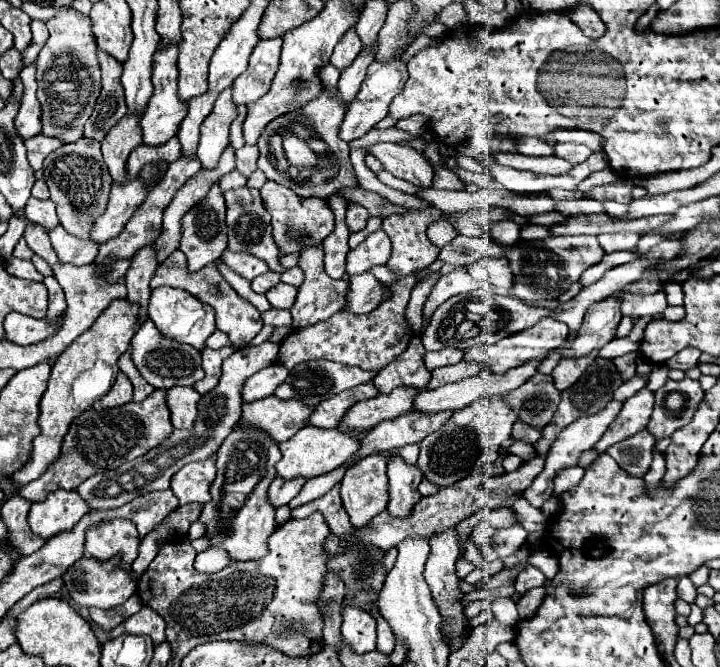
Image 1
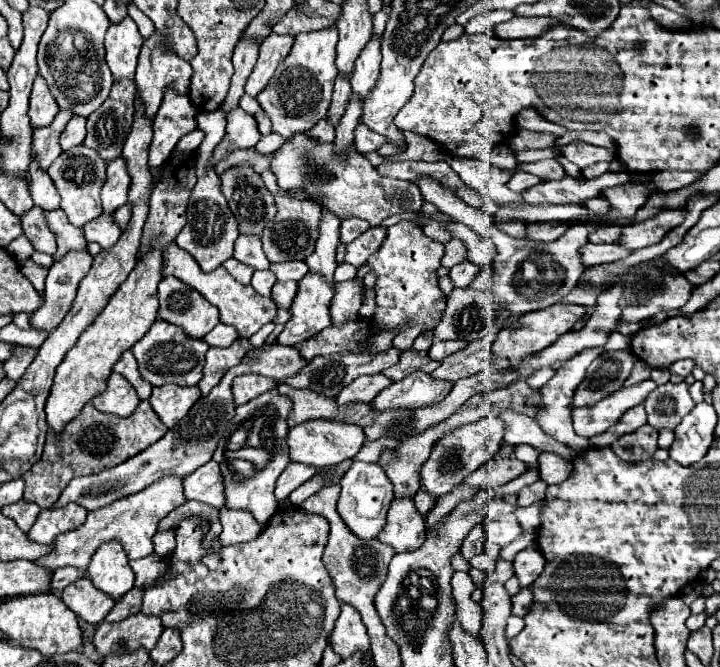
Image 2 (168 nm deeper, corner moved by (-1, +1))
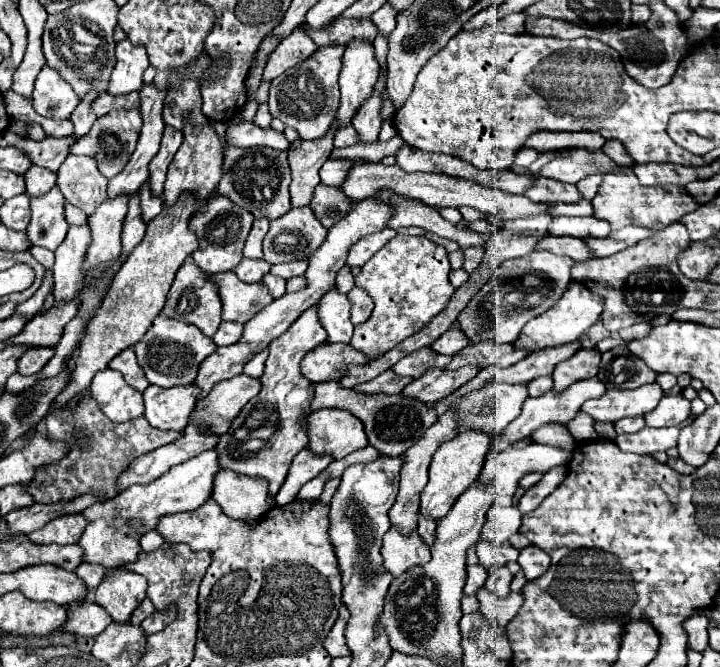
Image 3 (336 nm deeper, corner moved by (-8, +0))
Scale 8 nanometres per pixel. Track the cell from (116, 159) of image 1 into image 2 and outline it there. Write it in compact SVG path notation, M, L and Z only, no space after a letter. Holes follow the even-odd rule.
M117 156L107 166L107 182L101 190L103 212L115 212L127 202L131 186L131 176L127 174L127 162L123 156Z

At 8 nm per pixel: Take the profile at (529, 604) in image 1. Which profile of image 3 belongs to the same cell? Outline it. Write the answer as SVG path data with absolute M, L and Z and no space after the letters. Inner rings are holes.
M484 587L478 591L476 599L480 601L480 607L478 607L480 615L484 615L486 621L490 625L494 625L496 629L500 629L500 627L504 629L524 602L522 593L511 592L506 599L500 599L500 597L488 593Z

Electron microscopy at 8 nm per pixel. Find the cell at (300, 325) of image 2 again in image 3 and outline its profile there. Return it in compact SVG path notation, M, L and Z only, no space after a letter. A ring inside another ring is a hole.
M310 307L304 311L294 325L278 339L274 339L268 345L268 359L266 359L266 369L260 377L262 389L256 399L248 401L240 415L232 421L232 429L220 437L216 449L220 451L220 465L250 477L264 477L270 481L270 493L272 497L278 493L282 487L288 467L298 451L302 451L308 445L308 435L306 435L306 419L312 413L310 411L310 401L312 401L312 381L308 381L302 371L300 371L300 361L304 355L318 345L326 341L326 333L322 325L316 321L316 307ZM250 437L260 437L264 439L264 447L260 451L254 451L246 457L240 457L240 443L244 443Z

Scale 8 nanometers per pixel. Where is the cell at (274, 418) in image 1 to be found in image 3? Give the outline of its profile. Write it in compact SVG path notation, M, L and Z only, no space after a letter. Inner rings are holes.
M340 381L314 383L312 411L324 409L324 407L336 407L336 409L350 411L352 415L356 415L364 423L370 445L374 449L378 449L378 453L382 453L382 455L388 455L388 457L402 455L438 419L436 409L428 407L426 403L422 403L418 399L410 399L404 395L364 395L364 393L358 393L356 389L344 389L338 383Z

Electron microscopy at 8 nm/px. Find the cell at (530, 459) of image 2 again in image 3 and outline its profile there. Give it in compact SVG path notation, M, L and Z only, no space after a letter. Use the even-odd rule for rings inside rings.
M558 423L542 425L540 429L536 429L532 433L530 439L540 441L542 445L556 445L556 447L562 447L562 449L568 449L568 451L572 451L576 447L576 441L570 435L570 431L564 425L558 425Z

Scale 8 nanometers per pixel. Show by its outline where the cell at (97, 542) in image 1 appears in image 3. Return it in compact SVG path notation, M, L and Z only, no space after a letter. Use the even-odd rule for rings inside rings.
M110 569L108 581L96 589L96 605L104 607L116 623L128 623L134 609L146 599L146 579L126 569Z

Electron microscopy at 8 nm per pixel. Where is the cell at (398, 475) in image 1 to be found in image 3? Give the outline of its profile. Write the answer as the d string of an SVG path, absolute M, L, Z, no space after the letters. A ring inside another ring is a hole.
M388 529L382 543L382 557L384 567L394 577L398 577L416 565L428 563L430 549L428 545L424 545L418 533L412 533L412 537L404 537L398 529Z

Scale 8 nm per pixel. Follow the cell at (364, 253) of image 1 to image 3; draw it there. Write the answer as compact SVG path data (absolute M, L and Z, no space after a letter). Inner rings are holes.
M382 229L380 233L372 233L368 237L362 237L360 241L356 241L350 249L348 249L348 257L346 257L346 265L348 267L362 267L378 249L382 249L388 239L392 239L396 235L394 229Z

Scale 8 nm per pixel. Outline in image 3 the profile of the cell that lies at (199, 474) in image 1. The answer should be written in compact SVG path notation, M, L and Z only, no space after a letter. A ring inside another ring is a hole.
M222 469L216 475L212 499L222 507L230 519L254 521L274 507L268 493L268 481L260 477L238 475L236 471Z

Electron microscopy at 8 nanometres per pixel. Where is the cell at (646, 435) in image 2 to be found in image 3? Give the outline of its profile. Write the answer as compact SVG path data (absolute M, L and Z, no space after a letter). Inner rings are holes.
M692 414L687 420L676 427L666 427L666 429L652 429L644 427L640 433L632 435L618 435L616 445L626 451L626 453L638 453L638 455L652 455L656 451L668 451L670 447L678 445L678 435L682 427L691 425L695 416Z

